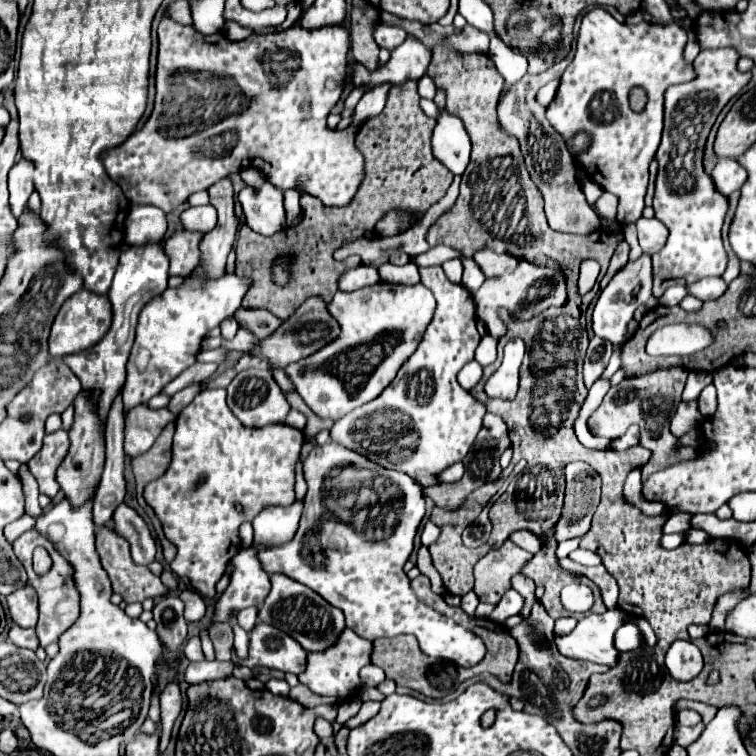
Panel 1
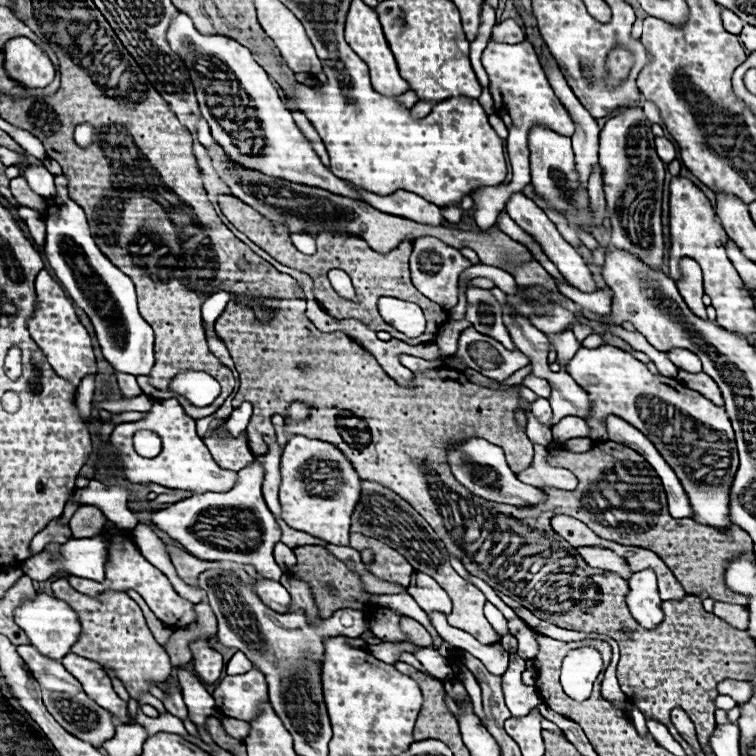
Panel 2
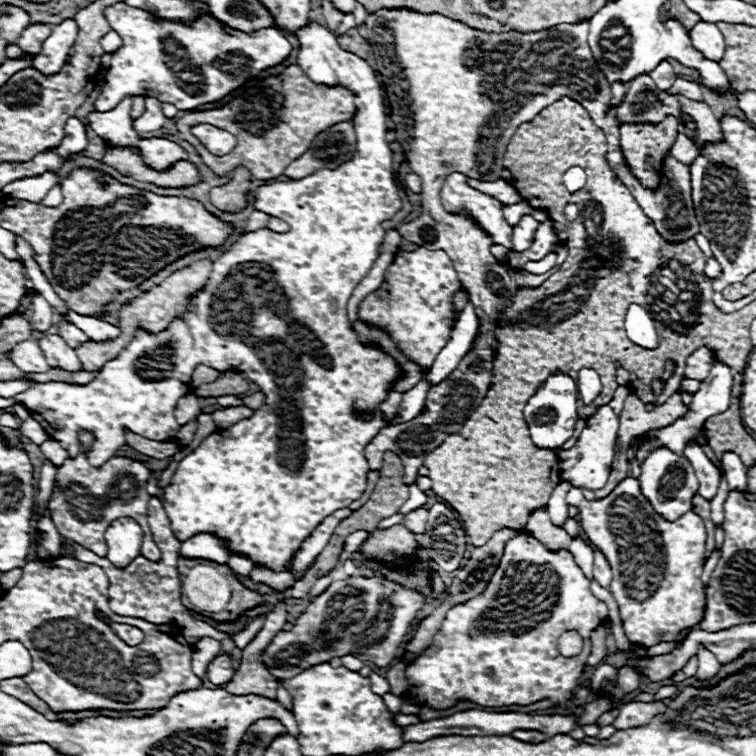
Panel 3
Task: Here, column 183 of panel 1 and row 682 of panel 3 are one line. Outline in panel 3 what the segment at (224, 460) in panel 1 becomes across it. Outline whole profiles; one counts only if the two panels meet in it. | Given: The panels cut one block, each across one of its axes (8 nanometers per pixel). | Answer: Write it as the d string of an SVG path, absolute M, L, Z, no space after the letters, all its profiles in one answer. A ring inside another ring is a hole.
M522 530L506 542L500 566L486 590L478 598L468 600L468 604L450 608L442 628L434 636L432 648L428 648L420 658L416 658L414 664L406 668L406 676L410 680L408 692L434 708L450 708L458 700L470 700L482 706L510 706L530 704L542 698L550 698L554 704L566 708L566 702L572 698L578 680L584 674L584 664L590 654L590 632L606 618L608 606L590 592L590 580L578 568L570 550L552 552ZM566 630L576 630L584 640L578 656L564 658L558 652L558 638Z

